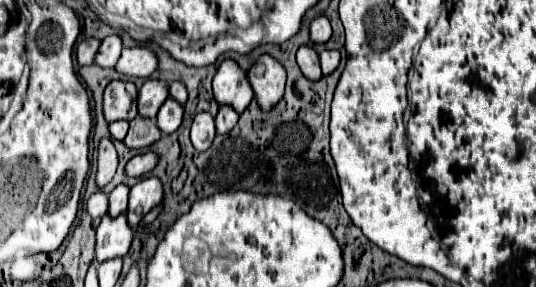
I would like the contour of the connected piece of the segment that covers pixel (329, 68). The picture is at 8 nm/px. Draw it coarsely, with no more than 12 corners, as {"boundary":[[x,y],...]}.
{"boundary":[[339,51],[321,53],[323,75],[329,75],[339,65]]}

